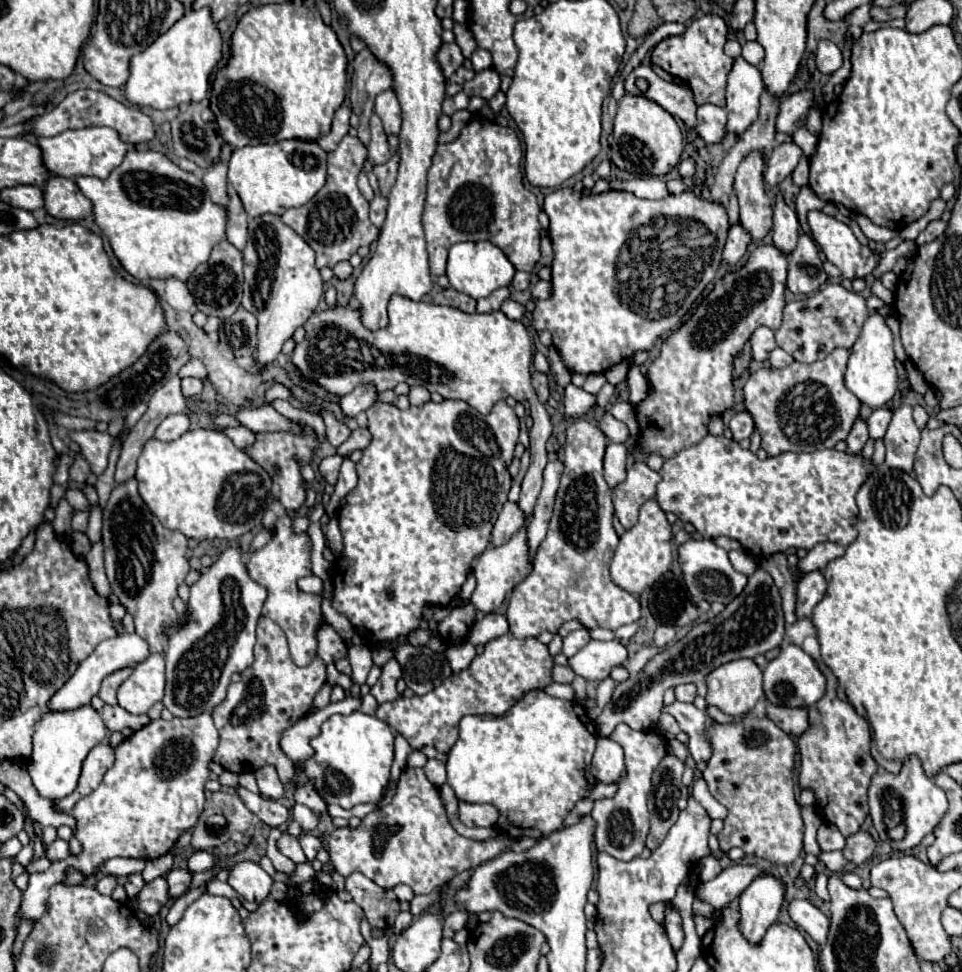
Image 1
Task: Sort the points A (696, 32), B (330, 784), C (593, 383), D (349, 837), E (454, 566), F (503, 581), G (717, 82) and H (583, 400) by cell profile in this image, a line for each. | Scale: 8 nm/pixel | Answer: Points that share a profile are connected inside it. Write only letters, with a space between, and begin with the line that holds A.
A G
B
C
D
E
F
H

